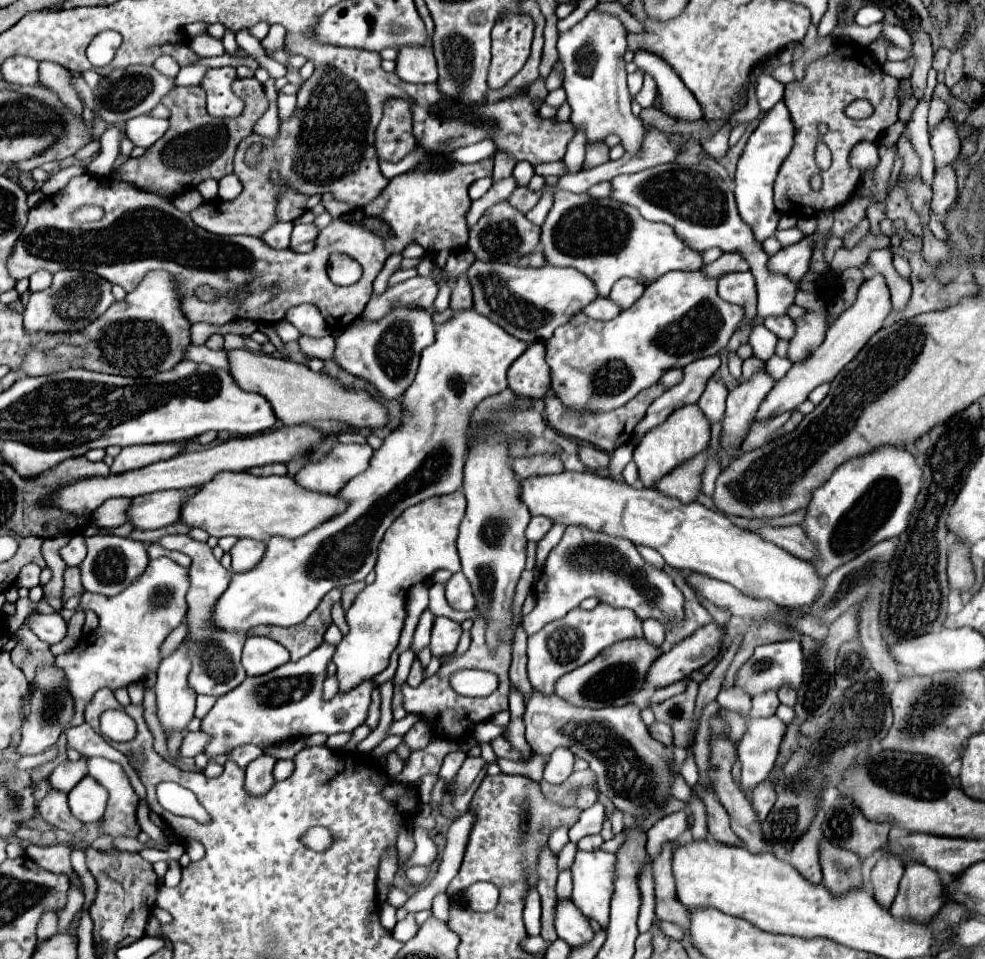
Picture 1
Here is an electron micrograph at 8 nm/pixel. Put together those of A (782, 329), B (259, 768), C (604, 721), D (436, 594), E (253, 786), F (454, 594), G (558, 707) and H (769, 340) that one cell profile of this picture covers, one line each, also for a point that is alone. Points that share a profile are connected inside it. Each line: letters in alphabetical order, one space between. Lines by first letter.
A
B E
C G
D
F
H

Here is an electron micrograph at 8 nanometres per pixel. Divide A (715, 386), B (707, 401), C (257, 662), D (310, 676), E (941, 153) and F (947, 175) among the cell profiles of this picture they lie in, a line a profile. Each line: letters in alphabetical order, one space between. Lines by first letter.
A B
C
D
E
F

